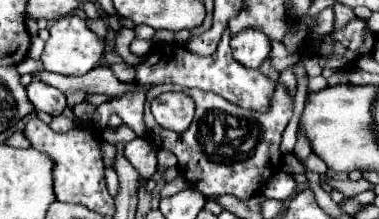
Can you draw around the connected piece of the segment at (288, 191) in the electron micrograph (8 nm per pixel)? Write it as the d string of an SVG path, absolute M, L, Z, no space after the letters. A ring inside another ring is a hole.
M278 170L262 188L262 194L268 198L278 198L278 200L290 200L298 192L298 184L292 174Z

